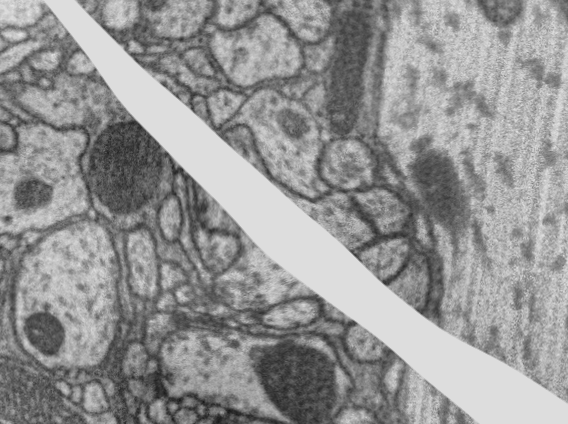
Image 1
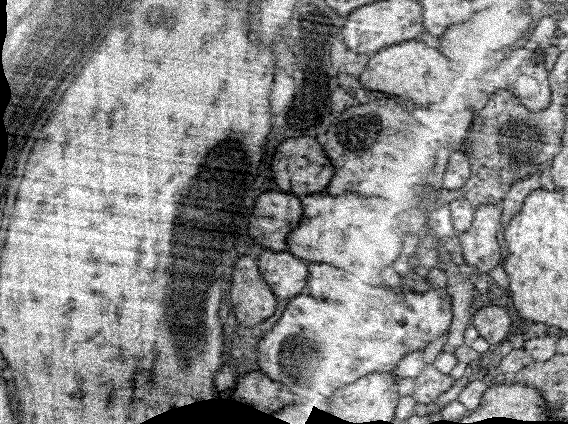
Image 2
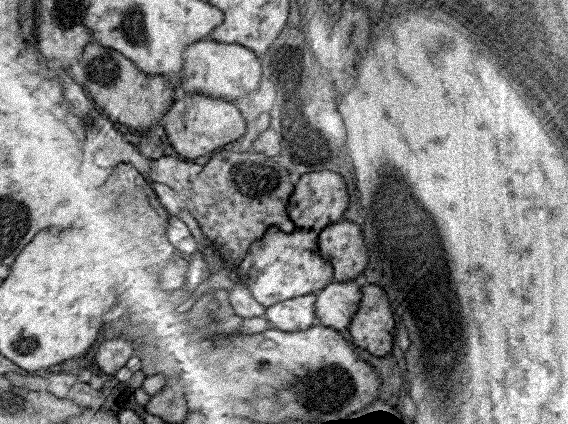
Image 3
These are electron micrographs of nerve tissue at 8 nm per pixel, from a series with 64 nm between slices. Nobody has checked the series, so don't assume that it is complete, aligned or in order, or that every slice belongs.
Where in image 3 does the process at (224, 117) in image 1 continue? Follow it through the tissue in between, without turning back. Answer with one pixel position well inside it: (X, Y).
(174, 173)

